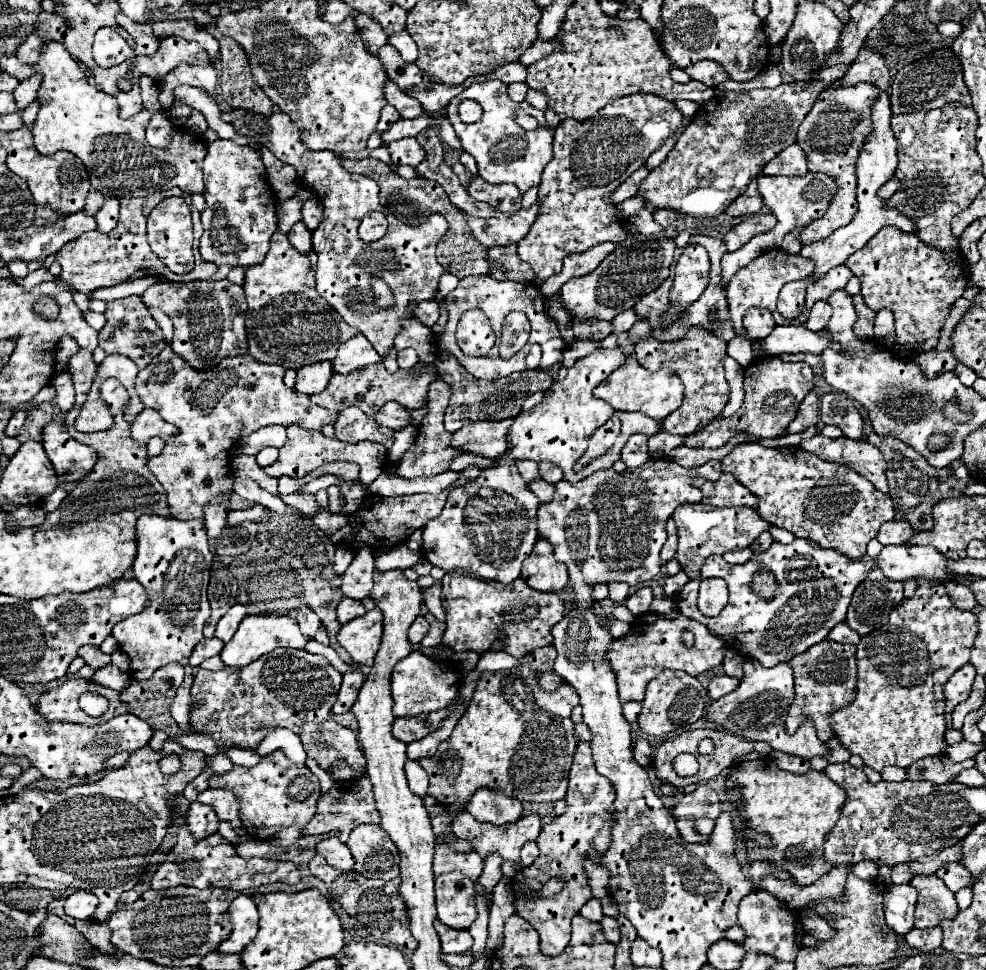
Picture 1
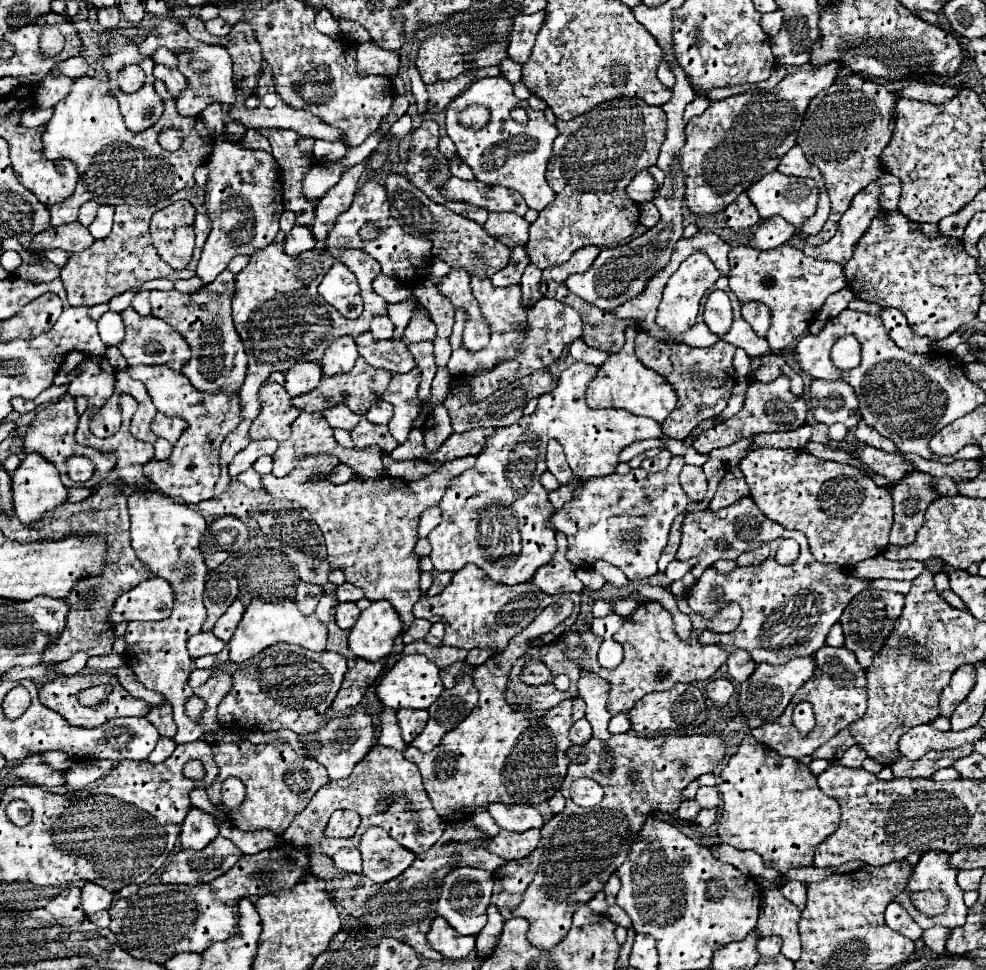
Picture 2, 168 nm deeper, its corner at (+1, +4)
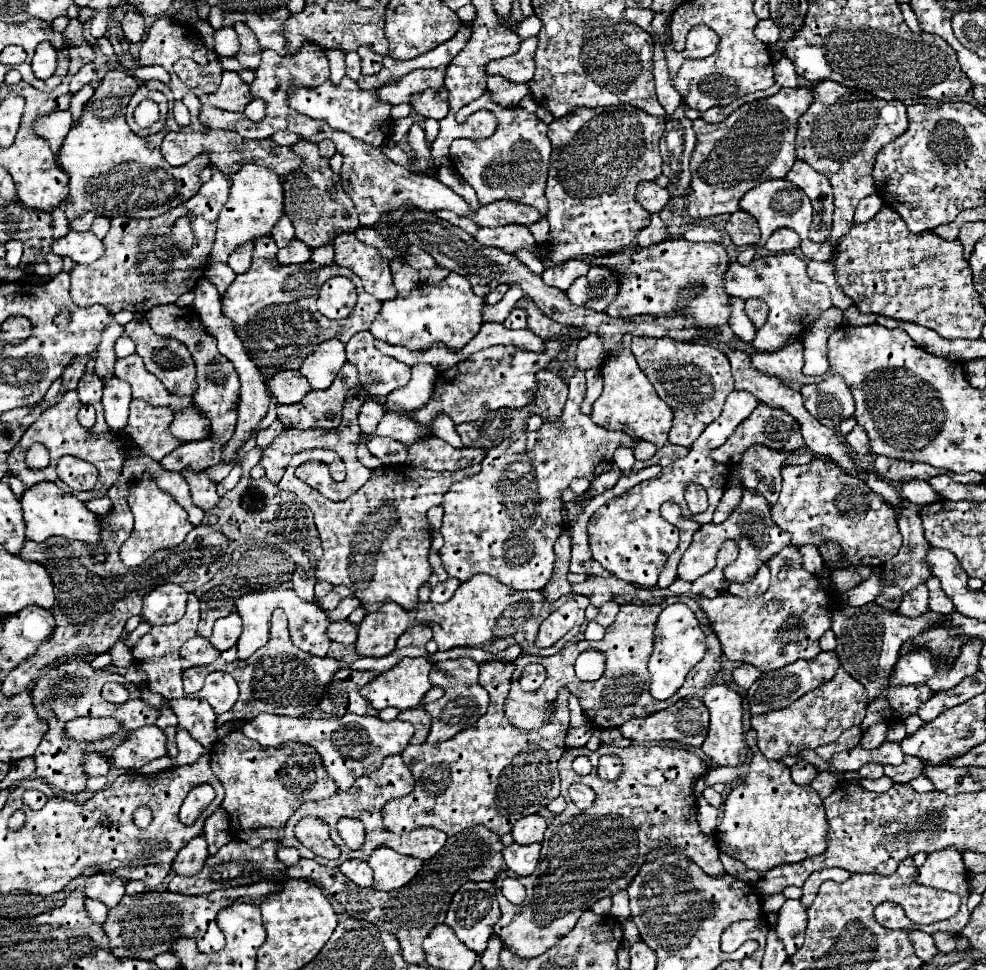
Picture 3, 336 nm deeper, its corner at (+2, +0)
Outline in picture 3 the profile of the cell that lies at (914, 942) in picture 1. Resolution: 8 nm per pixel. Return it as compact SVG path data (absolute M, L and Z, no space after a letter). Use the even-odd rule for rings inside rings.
M935 932L933 940L935 940L935 946L937 946L939 952L953 952L957 936L955 934L947 934L947 932Z

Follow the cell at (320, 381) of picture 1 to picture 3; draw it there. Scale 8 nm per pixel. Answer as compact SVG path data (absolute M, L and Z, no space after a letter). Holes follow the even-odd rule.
M283 370L275 374L269 380L269 388L277 398L277 404L295 404L305 398L307 392L311 392L311 386L307 380L303 380L303 374L299 370Z

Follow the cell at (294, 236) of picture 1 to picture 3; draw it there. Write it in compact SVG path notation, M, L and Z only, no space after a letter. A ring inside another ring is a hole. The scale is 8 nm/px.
M291 240L277 254L279 264L303 264L309 258L311 258L311 248L307 248L307 244L303 244L301 240Z

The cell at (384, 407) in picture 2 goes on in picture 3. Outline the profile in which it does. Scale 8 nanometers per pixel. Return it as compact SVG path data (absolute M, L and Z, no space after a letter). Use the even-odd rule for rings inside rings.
M367 400L367 402L361 406L361 412L359 412L361 432L365 432L365 434L375 434L377 424L381 422L383 416L385 416L383 404L377 402L377 400Z

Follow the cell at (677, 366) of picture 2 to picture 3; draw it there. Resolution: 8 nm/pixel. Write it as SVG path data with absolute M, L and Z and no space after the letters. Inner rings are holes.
M643 336L633 338L631 350L637 358L639 368L655 386L657 394L673 410L669 442L679 446L691 446L703 432L703 428L721 416L725 398L733 390L733 376L727 356L709 344Z

